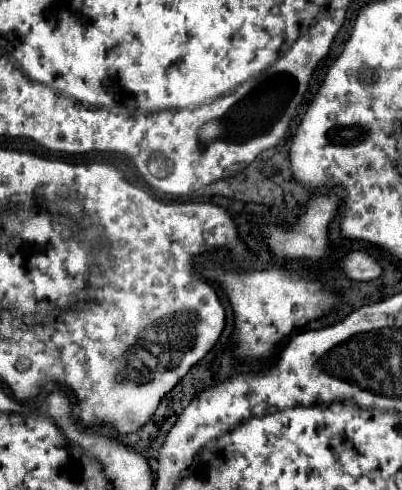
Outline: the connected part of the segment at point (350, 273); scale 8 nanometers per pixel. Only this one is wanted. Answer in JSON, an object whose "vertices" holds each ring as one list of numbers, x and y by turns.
{"vertices":[[363,251,349,253,341,261,341,269,345,271,345,275,349,279,355,279,355,281,371,281,383,273,377,259,371,257,369,253,363,253]]}

